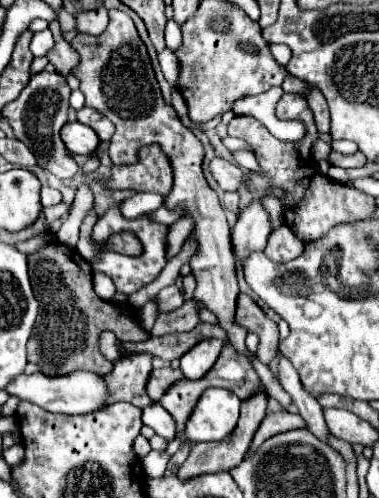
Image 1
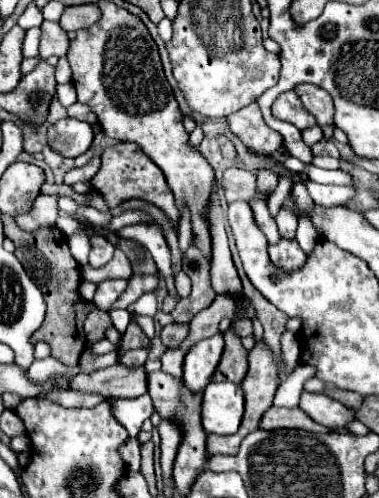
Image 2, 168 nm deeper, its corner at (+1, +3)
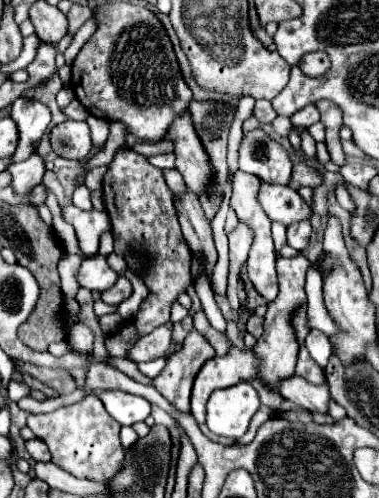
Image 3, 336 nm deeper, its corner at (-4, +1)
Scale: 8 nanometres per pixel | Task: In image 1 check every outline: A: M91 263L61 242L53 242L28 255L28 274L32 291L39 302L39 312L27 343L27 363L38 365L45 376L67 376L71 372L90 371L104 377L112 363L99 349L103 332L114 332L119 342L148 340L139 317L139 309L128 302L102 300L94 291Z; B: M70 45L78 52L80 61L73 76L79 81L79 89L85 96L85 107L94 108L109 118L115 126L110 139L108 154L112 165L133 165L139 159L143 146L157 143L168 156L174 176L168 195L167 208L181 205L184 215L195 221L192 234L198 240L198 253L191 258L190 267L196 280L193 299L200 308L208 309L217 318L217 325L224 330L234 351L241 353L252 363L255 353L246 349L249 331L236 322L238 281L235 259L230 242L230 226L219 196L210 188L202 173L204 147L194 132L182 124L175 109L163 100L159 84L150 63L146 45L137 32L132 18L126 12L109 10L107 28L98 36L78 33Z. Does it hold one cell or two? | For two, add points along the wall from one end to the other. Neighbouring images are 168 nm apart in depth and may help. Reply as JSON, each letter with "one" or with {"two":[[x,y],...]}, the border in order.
{"A":"one","B":"one"}

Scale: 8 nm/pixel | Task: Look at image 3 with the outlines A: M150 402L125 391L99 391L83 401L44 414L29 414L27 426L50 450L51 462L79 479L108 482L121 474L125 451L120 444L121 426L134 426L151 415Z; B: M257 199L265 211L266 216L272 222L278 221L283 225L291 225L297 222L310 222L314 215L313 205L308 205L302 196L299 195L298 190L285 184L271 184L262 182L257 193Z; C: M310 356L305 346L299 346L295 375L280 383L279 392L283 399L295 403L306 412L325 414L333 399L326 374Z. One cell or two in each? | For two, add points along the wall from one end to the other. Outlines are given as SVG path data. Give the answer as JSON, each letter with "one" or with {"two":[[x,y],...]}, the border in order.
{"A":{"two":[[93,393],[105,410],[121,425]]},"B":"one","C":{"two":[[295,375],[298,374],[314,384],[326,384]]}}

